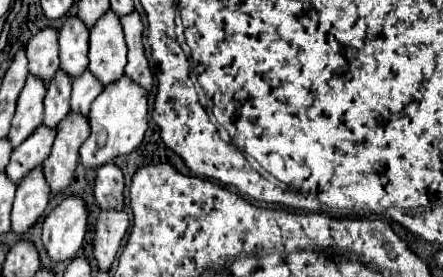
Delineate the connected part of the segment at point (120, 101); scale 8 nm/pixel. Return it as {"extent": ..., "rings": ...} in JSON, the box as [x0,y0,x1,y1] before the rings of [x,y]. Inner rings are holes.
{"extent":[79,76,149,170],"rings":[[[127,76],[103,88],[103,92],[91,104],[91,114],[89,114],[91,136],[85,140],[85,144],[79,150],[79,162],[83,164],[85,170],[97,170],[103,164],[113,162],[117,156],[133,152],[143,142],[143,136],[147,132],[147,114],[149,114],[147,100],[149,100],[147,92],[141,86],[133,84]],[[101,132],[105,134],[103,144],[99,144]]]}

